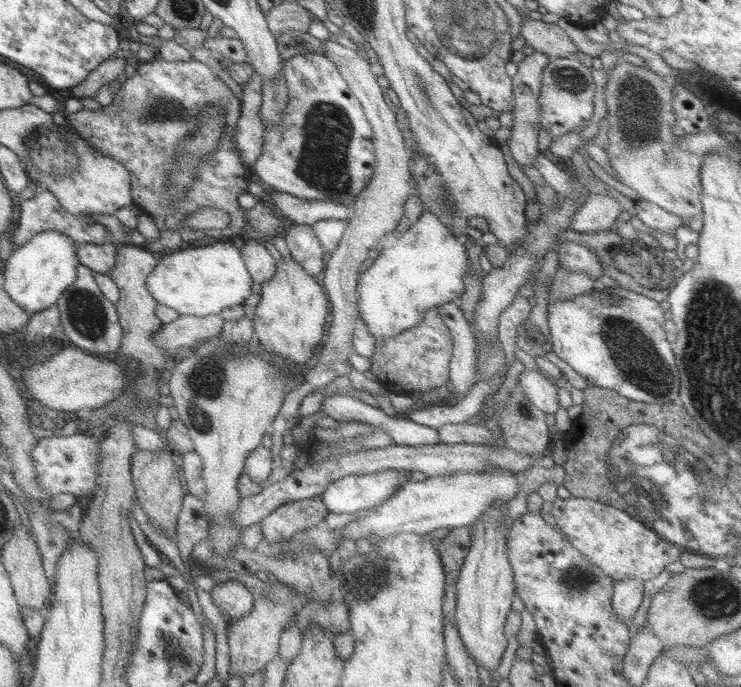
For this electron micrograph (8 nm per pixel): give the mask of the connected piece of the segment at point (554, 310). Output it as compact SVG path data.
M616 284L611 288L592 289L587 294L561 303L555 303L548 291L545 310L550 334L550 351L568 364L573 372L585 378L587 384L643 404L661 405L669 400L674 402L678 398L679 382L674 354L671 344L665 340L662 327L665 322L664 312L657 302Z

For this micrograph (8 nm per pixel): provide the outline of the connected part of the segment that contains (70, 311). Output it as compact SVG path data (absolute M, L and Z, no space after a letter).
M77 265L75 280L57 298L55 308L59 310L60 326L67 340L77 349L102 357L112 357L113 352L120 347L123 331L114 305L99 292L94 272L88 267Z

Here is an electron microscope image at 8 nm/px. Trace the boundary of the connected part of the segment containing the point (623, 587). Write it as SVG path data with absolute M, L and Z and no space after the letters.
M621 579L613 583L610 603L616 618L630 624L633 614L641 604L642 586L639 579Z

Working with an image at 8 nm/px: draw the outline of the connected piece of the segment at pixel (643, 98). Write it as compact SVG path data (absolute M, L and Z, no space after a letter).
M615 63L607 71L607 80L604 87L604 102L607 108L606 115L602 118L607 121L608 146L605 150L608 164L607 174L614 180L635 190L641 201L650 202L659 208L687 221L691 218L702 216L701 203L699 200L699 158L693 154L681 151L676 145L677 137L671 133L674 125L674 116L671 104L673 94L670 82L655 75L646 67L637 67L628 63Z

